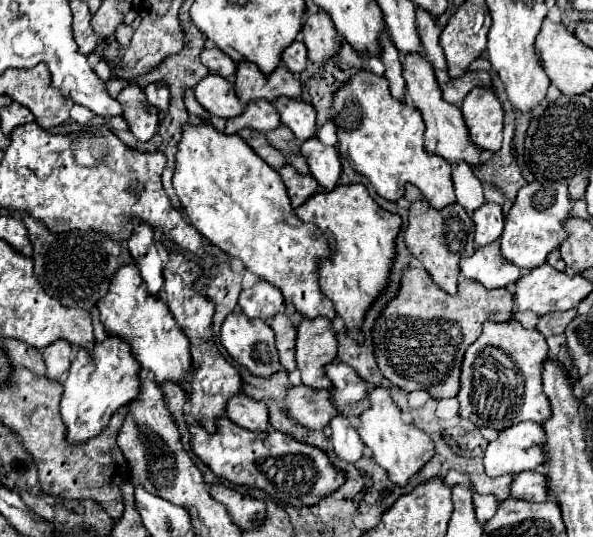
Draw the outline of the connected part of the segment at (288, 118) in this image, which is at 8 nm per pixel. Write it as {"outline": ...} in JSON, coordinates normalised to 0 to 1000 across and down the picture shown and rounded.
{"outline":[[[467,182],[464,201],[474,216],[474,231],[481,231],[497,257],[518,261],[531,246],[531,201],[511,186],[494,186],[494,182]]]}

